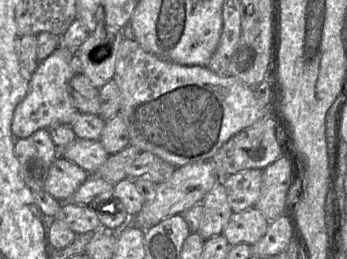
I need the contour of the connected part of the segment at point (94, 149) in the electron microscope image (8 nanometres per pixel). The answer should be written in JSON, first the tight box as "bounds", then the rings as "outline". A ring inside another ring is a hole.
{"bounds":[59,138,109,174],"outline":[[[79,138],[59,150],[59,155],[78,165],[89,174],[95,174],[109,157],[99,141]]]}

